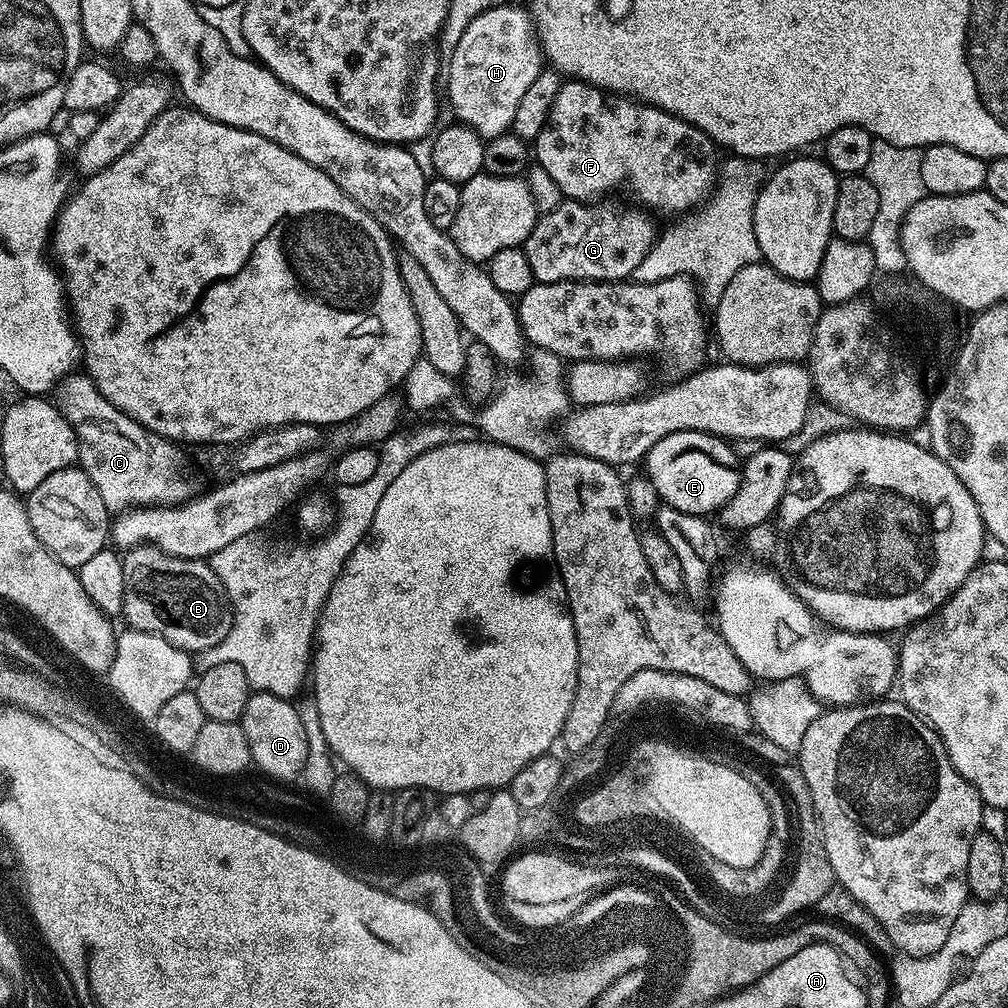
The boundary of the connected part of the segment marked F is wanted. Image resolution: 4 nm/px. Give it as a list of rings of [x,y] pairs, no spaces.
[[[575,78],[569,79],[567,82],[561,83],[558,90],[558,98],[554,98],[554,106],[550,106],[550,114],[546,118],[546,126],[542,126],[542,130],[536,135],[534,141],[534,160],[542,170],[546,170],[546,174],[550,174],[550,178],[554,178],[554,182],[558,185],[558,190],[562,190],[562,194],[569,200],[577,202],[596,202],[599,196],[604,196],[607,192],[612,192],[619,186],[623,180],[632,180],[632,192],[645,204],[648,208],[657,208],[660,212],[688,212],[691,208],[699,209],[712,196],[718,181],[718,159],[716,160],[716,152],[718,146],[711,140],[705,132],[698,130],[690,122],[686,122],[682,118],[678,118],[674,114],[670,114],[662,108],[656,107],[654,104],[645,102],[637,102],[635,99],[629,98],[623,94],[613,94],[595,84],[585,84],[583,80]]]

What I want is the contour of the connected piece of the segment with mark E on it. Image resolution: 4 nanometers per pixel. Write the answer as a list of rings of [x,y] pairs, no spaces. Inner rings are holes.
[[[708,432],[666,434],[666,438],[654,442],[654,446],[648,452],[646,474],[654,482],[654,490],[660,495],[661,501],[667,507],[677,508],[686,514],[707,517],[708,512],[719,513],[724,504],[730,502],[730,498],[734,498],[734,494],[740,485],[742,460],[741,457],[736,457],[736,452],[732,448],[735,447],[729,441],[718,436],[712,436]]]

